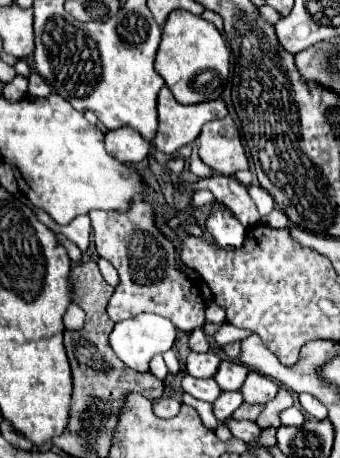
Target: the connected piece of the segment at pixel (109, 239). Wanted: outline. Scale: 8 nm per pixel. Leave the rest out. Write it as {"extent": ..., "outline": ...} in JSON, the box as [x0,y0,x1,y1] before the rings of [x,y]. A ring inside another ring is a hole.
{"extent":[88,200,206,332],"outline":[[[136,200],[124,214],[92,210],[88,216],[92,220],[98,256],[106,258],[120,274],[120,286],[114,290],[108,304],[108,316],[114,322],[152,312],[168,318],[182,332],[192,332],[204,326],[206,300],[202,298],[198,284],[180,268],[182,262],[174,242],[156,226],[152,204]]]}

